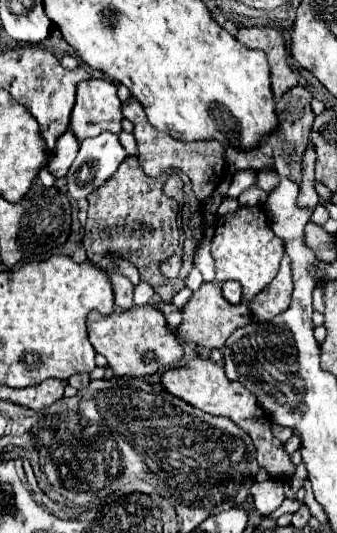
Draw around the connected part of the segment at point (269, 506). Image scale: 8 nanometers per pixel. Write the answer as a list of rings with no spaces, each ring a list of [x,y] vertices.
[[[266,480],[266,482],[256,482],[250,488],[252,500],[256,510],[262,516],[272,514],[274,510],[280,508],[280,504],[284,502],[284,484],[280,480]]]

